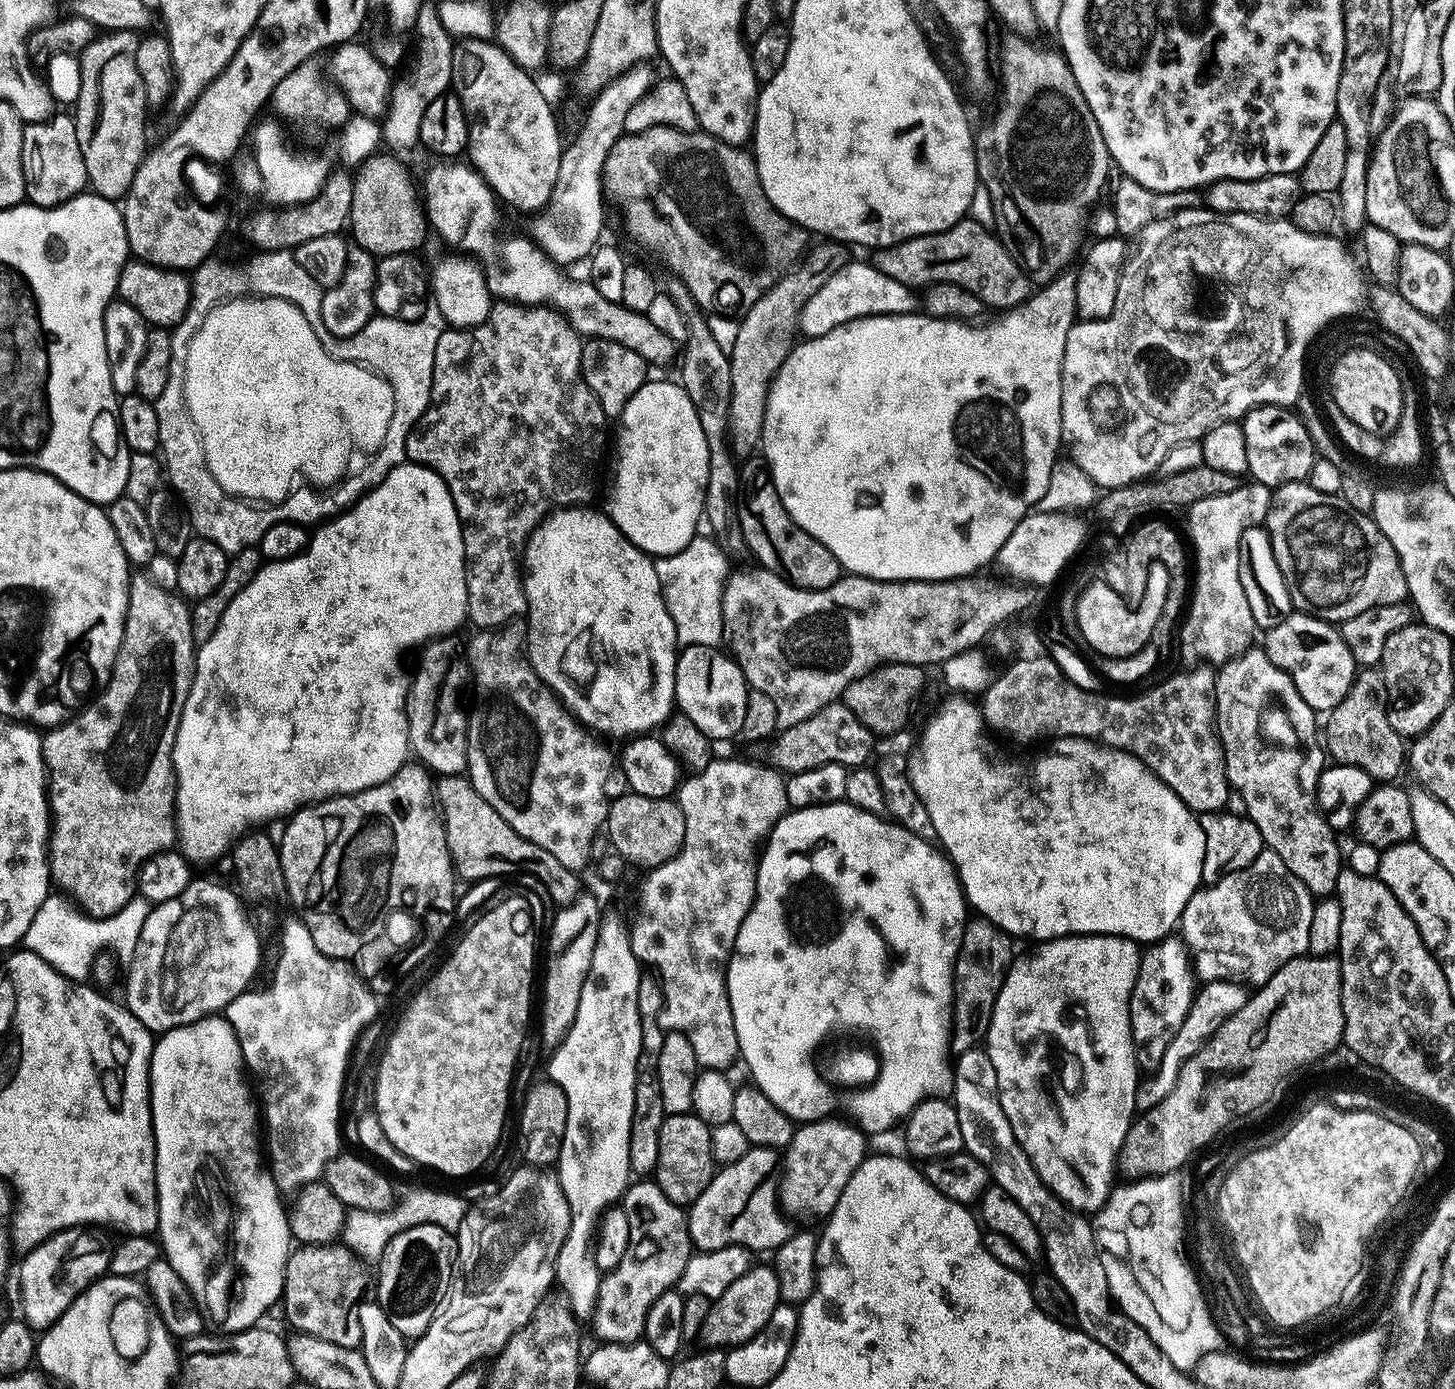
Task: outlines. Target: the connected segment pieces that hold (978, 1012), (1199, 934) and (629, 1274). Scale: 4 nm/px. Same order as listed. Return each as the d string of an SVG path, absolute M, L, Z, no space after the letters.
M972 918L964 928L962 946L956 955L956 969L952 975L954 999L950 1048L953 1053L968 1052L987 1037L998 990L1002 990L1002 982L1006 982L1008 968L1014 959L1012 944L1013 937L989 920Z
M1265 850L1254 858L1250 866L1226 874L1218 882L1197 888L1190 902L1186 902L1178 932L1190 953L1195 975L1201 981L1230 980L1259 986L1274 978L1286 962L1308 952L1313 907L1312 893L1298 882L1298 878L1294 878L1294 874L1290 874L1290 870L1286 870L1286 862L1282 862L1278 854Z
M651 1179L629 1183L622 1207L626 1222L630 1222L630 1242L622 1262L601 1275L596 1309L590 1317L597 1341L605 1344L637 1343L643 1337L646 1314L654 1298L679 1285L682 1270L686 1270L686 1262L694 1255L685 1209L670 1202Z

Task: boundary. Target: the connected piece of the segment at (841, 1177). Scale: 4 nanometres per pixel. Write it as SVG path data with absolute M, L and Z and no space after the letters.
M832 1119L801 1123L792 1133L792 1137L796 1140L796 1218L806 1218L806 1216L827 1218L834 1210L834 1206L838 1206L838 1198L842 1198L842 1190L846 1190L846 1182L850 1182L854 1170L858 1170L866 1155L865 1133L855 1123L843 1124L840 1120Z

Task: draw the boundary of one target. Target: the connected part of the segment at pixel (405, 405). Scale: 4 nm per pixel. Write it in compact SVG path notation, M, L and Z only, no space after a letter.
M209 258L203 260L198 267L191 273L190 283L192 286L192 297L190 298L190 306L186 310L186 314L182 318L182 322L178 322L175 328L171 329L172 333L172 349L170 350L170 379L166 382L166 386L162 389L162 394L158 394L158 398L154 402L156 405L156 413L158 414L158 449L159 459L162 461L163 471L166 473L166 480L170 485L171 491L178 497L179 503L188 514L188 520L192 524L192 531L195 535L206 538L210 542L214 542L218 546L222 546L222 550L229 554L241 552L243 548L251 548L259 545L262 534L266 534L266 530L270 530L270 526L275 524L303 524L305 526L316 526L321 522L327 522L340 515L341 512L347 512L357 500L363 498L371 488L377 488L379 484L386 478L386 474L390 474L390 470L394 470L398 465L405 463L406 457L404 447L408 441L411 430L408 424L415 426L422 418L420 408L426 411L428 408L424 404L424 400L429 403L432 400L432 391L428 389L428 360L424 360L424 368L420 368L420 392L400 392L400 412L396 412L396 420L390 418L392 428L386 426L386 438L382 442L382 446L371 457L372 460L365 466L361 472L353 471L351 475L340 481L331 489L332 496L319 496L317 489L312 486L297 487L289 492L285 500L273 503L271 506L257 506L255 503L247 500L239 499L230 495L226 490L222 490L222 486L218 486L218 482L214 478L214 474L210 474L210 470L206 466L206 458L202 450L202 442L198 430L194 426L194 422L188 413L186 406L186 398L184 397L184 359L188 353L188 343L194 338L194 334L202 326L202 322L206 318L206 314L210 309L215 308L217 304L232 298L232 262L225 260L216 260L217 258Z

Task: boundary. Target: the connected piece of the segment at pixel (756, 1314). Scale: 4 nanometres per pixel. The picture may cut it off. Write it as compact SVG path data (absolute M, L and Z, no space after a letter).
M753 1266L748 1269L738 1282L734 1282L716 1300L712 1301L710 1314L706 1314L706 1322L702 1322L699 1339L705 1340L709 1349L737 1348L746 1343L754 1334L758 1334L770 1322L770 1314L781 1303L778 1290L778 1278L775 1267L759 1268Z

